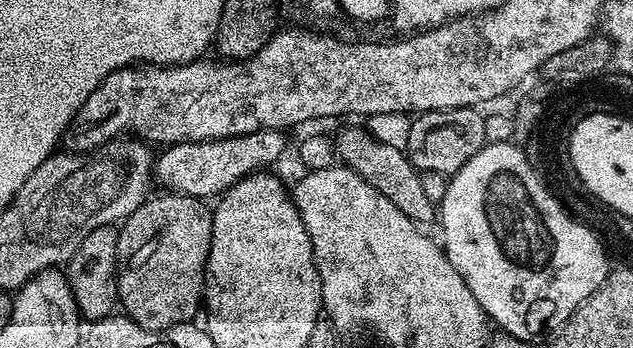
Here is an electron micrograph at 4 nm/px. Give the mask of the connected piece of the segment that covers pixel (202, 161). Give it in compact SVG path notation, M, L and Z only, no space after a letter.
M258 130L252 134L242 134L232 138L206 138L200 142L176 142L168 145L167 150L160 158L156 157L153 162L153 178L156 183L159 182L164 191L177 194L188 194L194 198L204 200L214 199L216 196L222 196L233 184L237 184L246 176L256 172L266 171L283 154L287 142L284 131L282 130Z

